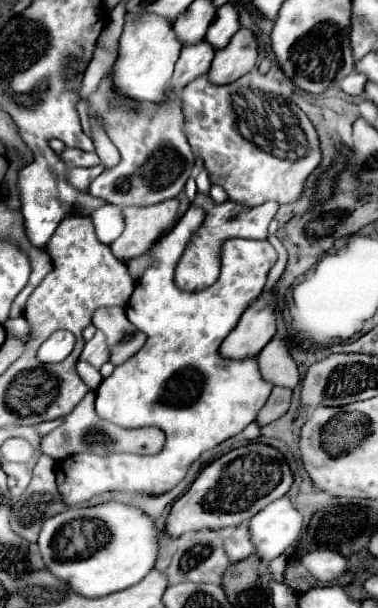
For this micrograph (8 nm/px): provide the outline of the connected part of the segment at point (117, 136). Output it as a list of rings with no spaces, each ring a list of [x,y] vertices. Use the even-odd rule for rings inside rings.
[[[109,69],[107,75],[101,79],[97,91],[87,97],[87,103],[89,103],[89,115],[101,117],[103,131],[121,151],[119,165],[103,171],[97,179],[91,181],[89,195],[101,197],[117,207],[129,207],[129,205],[145,207],[177,197],[185,187],[185,181],[195,161],[191,147],[183,135],[185,115],[181,109],[179,93],[167,91],[167,99],[163,103],[139,103],[135,99],[117,95],[111,83],[111,69]]]

